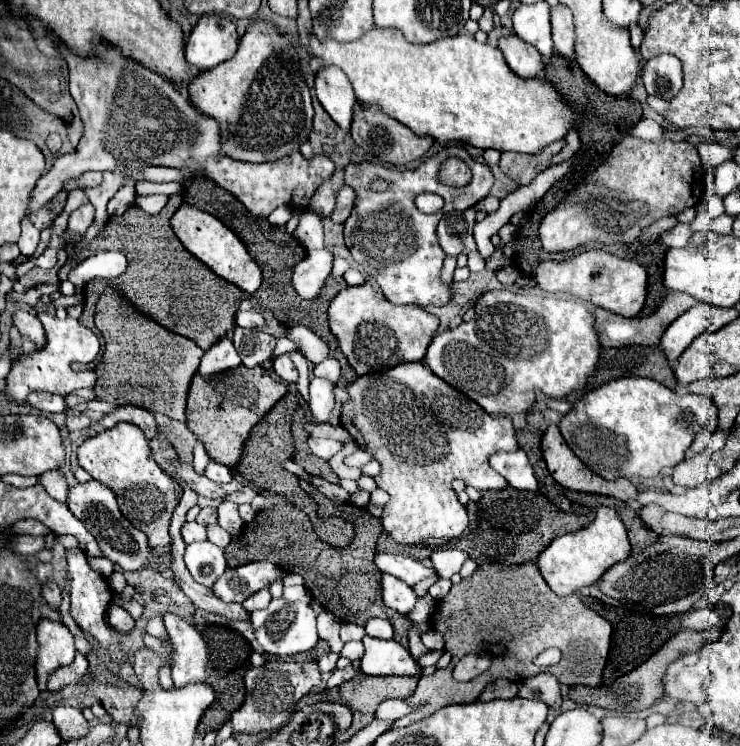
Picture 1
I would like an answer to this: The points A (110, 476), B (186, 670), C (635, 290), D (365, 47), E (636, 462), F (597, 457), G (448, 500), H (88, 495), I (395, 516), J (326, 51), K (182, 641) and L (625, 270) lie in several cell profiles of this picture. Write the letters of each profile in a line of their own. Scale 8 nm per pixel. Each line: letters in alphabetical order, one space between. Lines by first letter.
A
B K
C L
D J
E F
G I
H

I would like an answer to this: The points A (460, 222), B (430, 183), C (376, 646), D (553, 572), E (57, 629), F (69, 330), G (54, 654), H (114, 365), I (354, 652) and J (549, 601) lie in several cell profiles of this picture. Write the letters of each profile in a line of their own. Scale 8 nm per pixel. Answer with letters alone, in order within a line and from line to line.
A
B
C
D
E G
F
H
I
J

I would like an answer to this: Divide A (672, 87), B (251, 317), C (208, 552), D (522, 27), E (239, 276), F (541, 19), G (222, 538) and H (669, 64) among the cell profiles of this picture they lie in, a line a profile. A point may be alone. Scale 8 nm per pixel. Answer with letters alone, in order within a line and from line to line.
A H
B
C
D F
E
G

